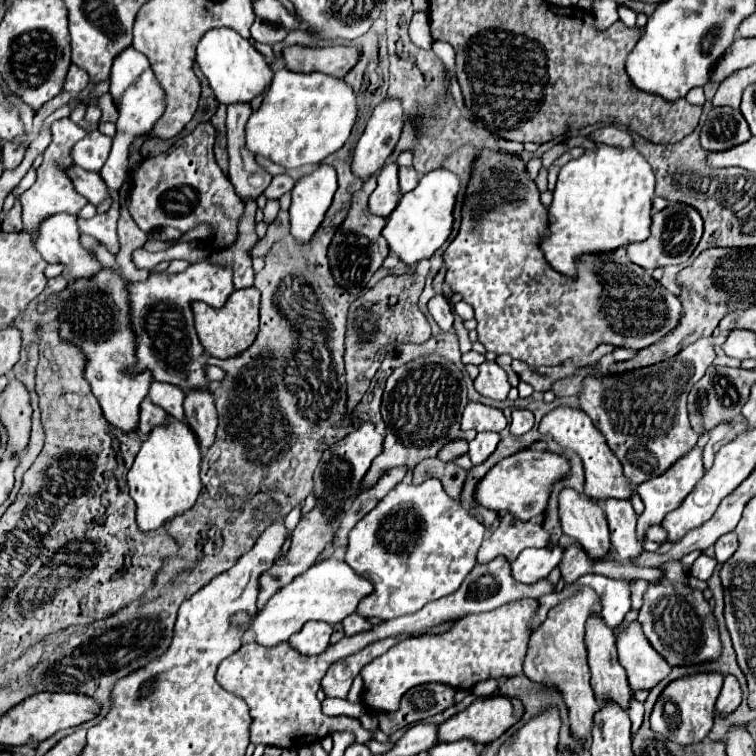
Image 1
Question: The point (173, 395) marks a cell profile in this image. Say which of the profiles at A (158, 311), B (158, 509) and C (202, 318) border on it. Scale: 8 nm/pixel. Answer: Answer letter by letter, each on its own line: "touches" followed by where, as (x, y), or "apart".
A: touches (170, 384)
B: touches (175, 418)
C: apart

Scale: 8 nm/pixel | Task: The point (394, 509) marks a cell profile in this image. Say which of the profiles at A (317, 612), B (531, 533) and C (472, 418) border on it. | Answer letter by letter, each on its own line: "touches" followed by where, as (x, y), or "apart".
A: touches (365, 577)
B: touches (480, 547)
C: apart

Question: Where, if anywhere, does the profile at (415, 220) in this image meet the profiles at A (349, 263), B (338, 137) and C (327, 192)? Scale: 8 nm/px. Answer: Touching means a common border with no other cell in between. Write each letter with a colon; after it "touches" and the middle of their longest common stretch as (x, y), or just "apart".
A: touches (385, 238)
B: apart
C: apart

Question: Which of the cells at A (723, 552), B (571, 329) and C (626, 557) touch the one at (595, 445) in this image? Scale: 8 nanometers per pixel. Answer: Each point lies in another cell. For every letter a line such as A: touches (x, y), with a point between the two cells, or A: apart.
A: apart
B: apart
C: touches (616, 498)

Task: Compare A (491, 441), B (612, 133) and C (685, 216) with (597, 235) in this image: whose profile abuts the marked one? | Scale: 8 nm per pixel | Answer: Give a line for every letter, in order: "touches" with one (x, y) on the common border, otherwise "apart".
A: apart
B: touches (615, 145)
C: touches (645, 238)

